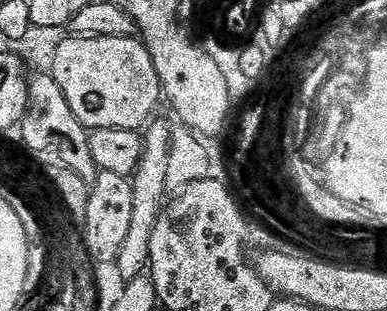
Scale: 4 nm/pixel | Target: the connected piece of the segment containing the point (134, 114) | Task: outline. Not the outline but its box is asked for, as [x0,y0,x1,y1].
[54,35,163,132]

